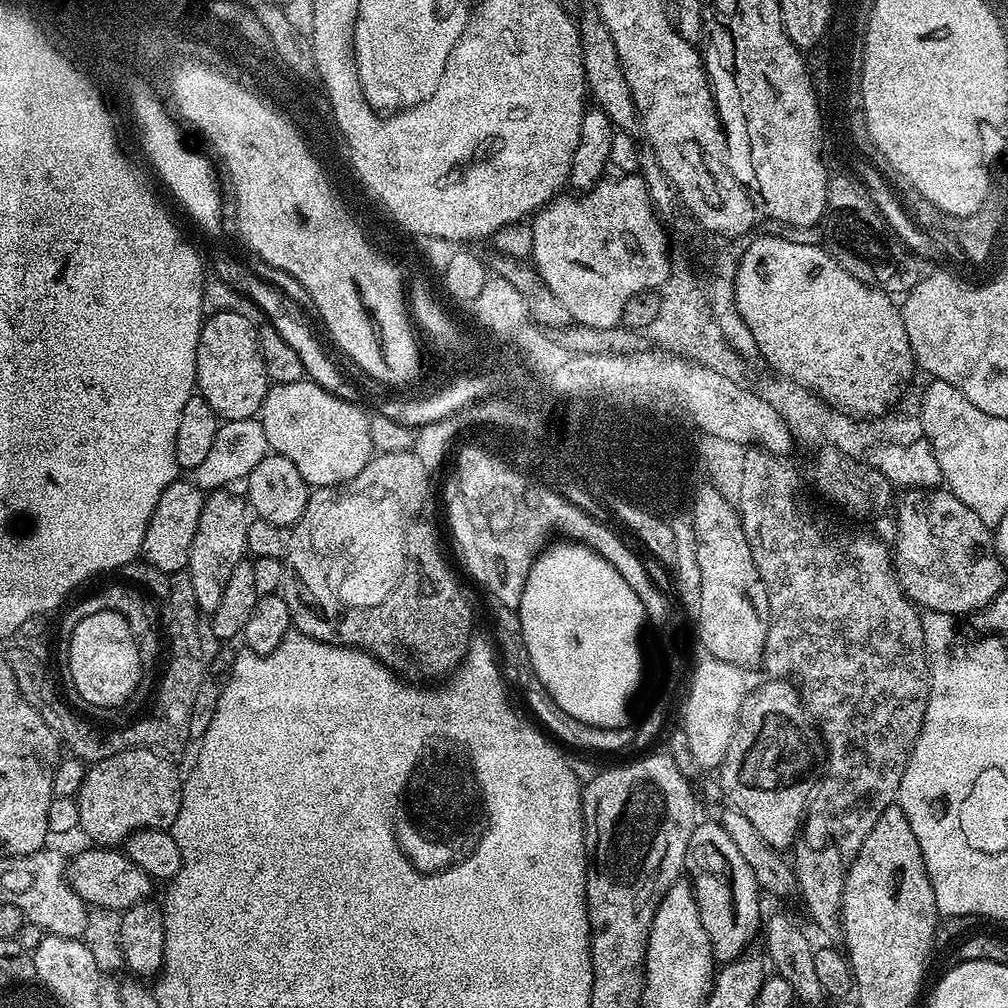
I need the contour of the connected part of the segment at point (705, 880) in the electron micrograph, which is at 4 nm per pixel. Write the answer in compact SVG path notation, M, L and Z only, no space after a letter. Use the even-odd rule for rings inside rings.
M697 823L686 846L684 872L691 883L702 926L710 938L713 957L717 961L727 962L745 955L747 948L744 947L755 936L757 939L762 928L762 916L760 920L762 891L756 884L750 866L742 858L741 851L734 846L733 839L721 823Z

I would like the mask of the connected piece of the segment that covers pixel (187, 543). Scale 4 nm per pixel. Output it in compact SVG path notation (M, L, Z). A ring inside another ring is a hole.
M177 478L170 486L166 486L166 490L162 490L162 498L158 498L158 506L154 506L150 526L146 526L143 559L148 559L158 571L165 574L185 571L205 499L205 493L192 484L191 479Z

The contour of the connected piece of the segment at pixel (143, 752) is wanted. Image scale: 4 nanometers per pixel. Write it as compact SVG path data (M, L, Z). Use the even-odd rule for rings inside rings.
M134 748L93 763L75 797L80 815L79 831L85 832L92 839L89 841L93 845L120 846L127 841L128 837L143 828L171 829L174 818L180 816L182 776L181 773L176 773L176 768L170 761L172 760L165 758L159 751L150 748Z

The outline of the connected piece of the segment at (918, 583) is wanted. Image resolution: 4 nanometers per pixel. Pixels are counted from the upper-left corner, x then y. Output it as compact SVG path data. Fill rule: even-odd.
M912 488L905 492L908 493L901 498L900 505L897 506L896 504L894 508L894 511L896 510L896 548L894 544L894 551L892 552L892 563L896 570L896 581L900 584L900 588L904 591L905 596L921 609L929 612L945 612L957 618L963 617L963 612L972 614L979 609L985 608L1006 587L1006 580L1004 580L1005 565L999 556L993 554L994 536L990 531L989 525L984 524L982 518L978 518L978 514L974 514L974 510L970 510L967 499L958 497L953 492L947 490L925 490L923 488Z

